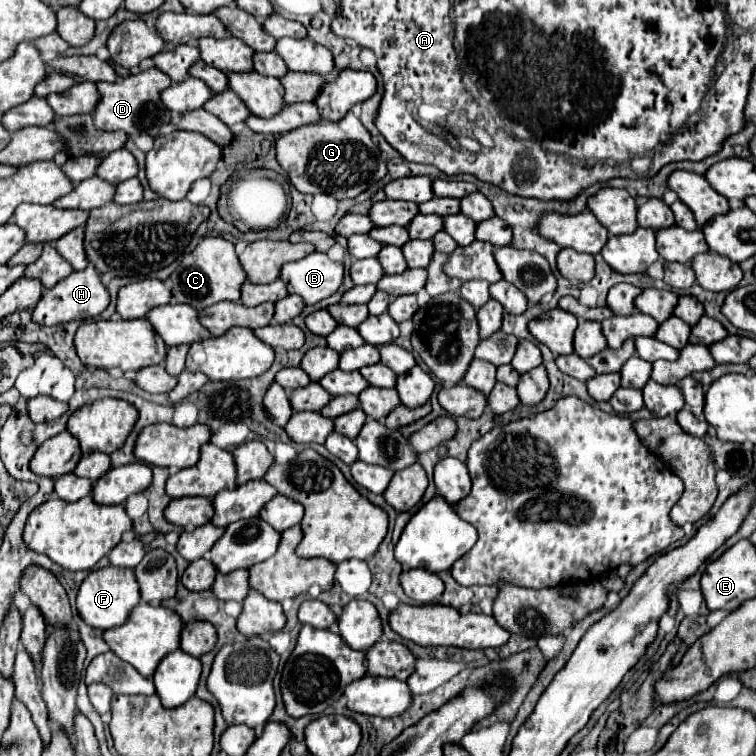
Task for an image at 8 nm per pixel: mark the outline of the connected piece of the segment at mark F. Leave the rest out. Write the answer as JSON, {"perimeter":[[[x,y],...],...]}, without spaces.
{"perimeter":[[[105,566],[99,570],[91,570],[83,580],[77,594],[77,612],[79,616],[93,628],[109,630],[123,624],[129,618],[129,612],[139,604],[139,584],[133,576],[131,568]]]}

